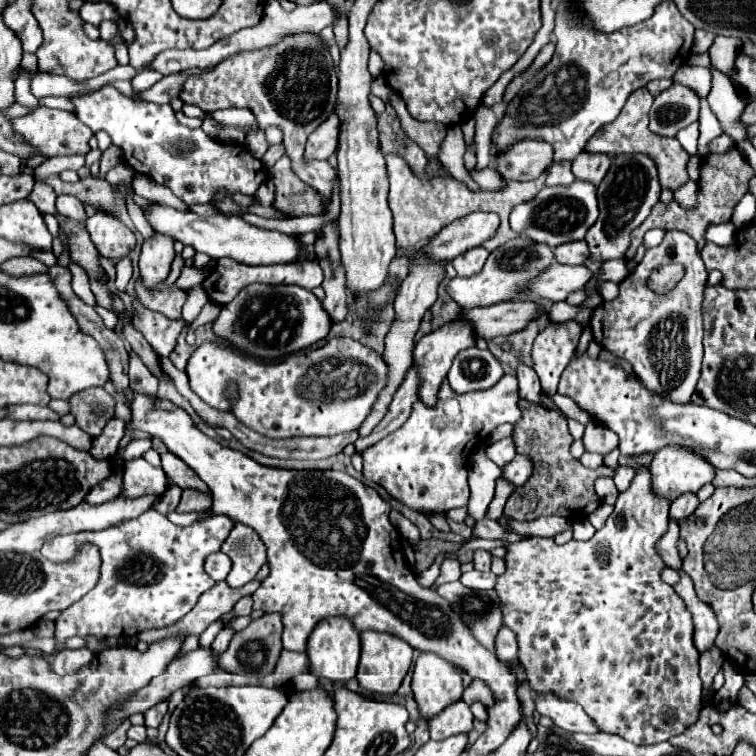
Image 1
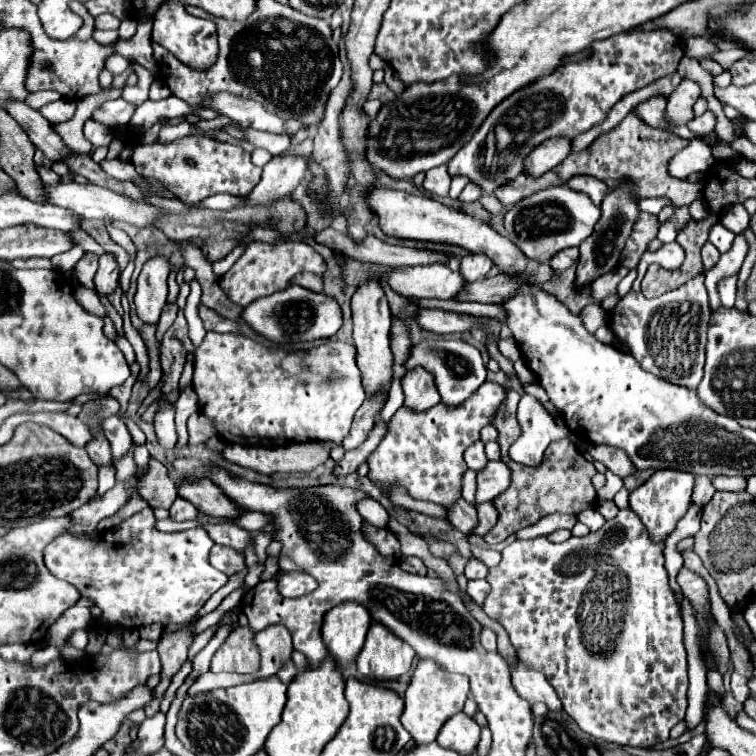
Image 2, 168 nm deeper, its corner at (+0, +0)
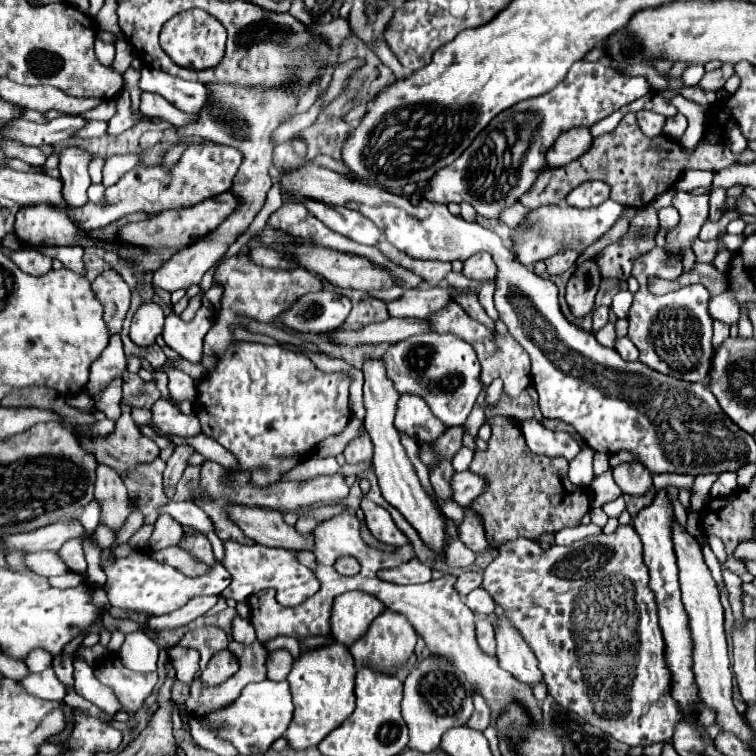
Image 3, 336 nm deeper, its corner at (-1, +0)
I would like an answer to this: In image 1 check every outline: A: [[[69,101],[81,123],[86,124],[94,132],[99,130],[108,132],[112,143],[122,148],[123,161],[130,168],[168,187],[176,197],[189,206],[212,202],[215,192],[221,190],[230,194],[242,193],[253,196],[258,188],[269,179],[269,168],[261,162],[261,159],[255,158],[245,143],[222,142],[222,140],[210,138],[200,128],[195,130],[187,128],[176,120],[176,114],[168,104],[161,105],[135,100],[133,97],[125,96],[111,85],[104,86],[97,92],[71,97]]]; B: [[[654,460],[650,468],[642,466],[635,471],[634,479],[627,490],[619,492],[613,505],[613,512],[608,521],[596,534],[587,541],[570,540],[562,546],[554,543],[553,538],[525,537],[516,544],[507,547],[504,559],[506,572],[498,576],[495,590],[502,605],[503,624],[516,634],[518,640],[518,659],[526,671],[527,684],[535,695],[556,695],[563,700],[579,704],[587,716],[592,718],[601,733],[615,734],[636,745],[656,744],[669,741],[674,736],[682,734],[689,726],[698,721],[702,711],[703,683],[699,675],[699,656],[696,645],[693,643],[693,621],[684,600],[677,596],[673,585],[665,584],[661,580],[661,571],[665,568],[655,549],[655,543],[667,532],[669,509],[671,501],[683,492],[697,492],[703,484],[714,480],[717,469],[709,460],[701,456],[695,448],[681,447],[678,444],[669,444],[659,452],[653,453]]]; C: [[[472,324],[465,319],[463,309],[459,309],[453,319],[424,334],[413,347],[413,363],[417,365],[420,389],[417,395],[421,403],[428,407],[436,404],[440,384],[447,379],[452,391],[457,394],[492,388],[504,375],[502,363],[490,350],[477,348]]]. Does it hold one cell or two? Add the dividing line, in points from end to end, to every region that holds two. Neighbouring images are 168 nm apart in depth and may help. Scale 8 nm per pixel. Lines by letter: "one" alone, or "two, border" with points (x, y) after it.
A: one
B: two, border (649, 469), (651, 487), (670, 501)
C: two, border (474, 345), (462, 349), (453, 358), (451, 366), (446, 372), (447, 378)

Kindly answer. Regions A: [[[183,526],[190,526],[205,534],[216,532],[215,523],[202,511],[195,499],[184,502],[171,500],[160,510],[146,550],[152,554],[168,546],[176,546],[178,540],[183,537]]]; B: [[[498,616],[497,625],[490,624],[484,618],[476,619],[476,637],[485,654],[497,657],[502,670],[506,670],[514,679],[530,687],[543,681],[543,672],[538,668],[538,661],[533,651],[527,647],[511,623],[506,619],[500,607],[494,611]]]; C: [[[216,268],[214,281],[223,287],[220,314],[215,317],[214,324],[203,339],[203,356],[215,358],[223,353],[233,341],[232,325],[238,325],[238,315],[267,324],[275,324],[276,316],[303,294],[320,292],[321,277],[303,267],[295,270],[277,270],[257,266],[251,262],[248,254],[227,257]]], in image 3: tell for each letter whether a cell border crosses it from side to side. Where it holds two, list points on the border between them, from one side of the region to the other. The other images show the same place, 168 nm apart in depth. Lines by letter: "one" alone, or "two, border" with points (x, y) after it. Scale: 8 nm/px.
A: two, border (160, 514), (168, 513), (182, 526)
B: two, border (495, 626), (495, 641), (496, 656)
C: one

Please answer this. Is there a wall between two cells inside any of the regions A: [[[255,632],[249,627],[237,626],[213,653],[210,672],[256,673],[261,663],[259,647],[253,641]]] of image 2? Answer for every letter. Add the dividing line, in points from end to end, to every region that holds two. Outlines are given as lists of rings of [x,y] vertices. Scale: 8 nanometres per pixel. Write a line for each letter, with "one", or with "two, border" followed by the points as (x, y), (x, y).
A: one

